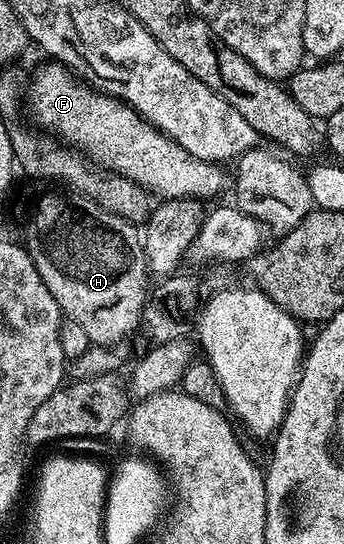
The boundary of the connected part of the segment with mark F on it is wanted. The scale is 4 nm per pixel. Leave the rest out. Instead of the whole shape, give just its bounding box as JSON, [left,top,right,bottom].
[25,61,225,201]

